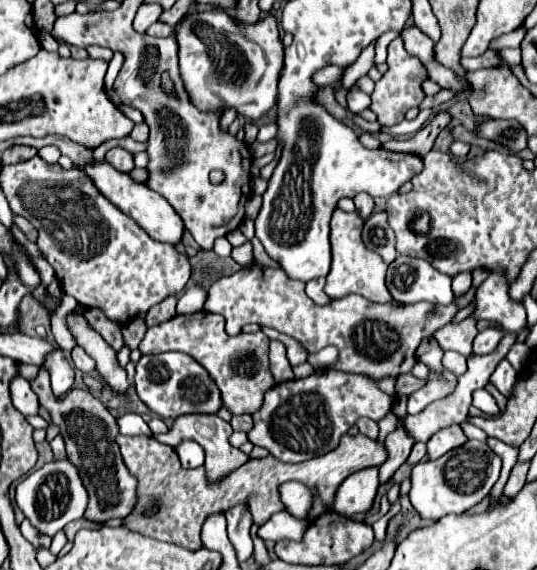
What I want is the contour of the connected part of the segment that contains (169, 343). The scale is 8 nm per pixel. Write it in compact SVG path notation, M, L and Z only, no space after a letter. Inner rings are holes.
M195 312L195 314L179 314L167 322L161 322L147 330L145 338L139 344L143 354L159 354L159 352L183 352L195 358L215 380L223 404L231 410L231 414L255 412L261 402L263 394L275 386L273 374L269 372L269 338L263 332L247 334L239 332L237 336L229 336L225 332L225 318L221 314L211 312Z

